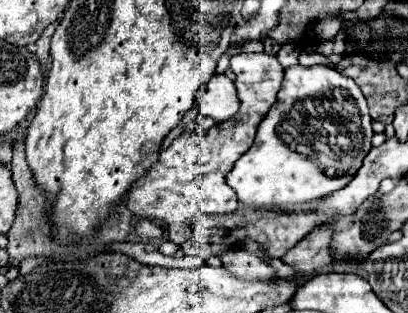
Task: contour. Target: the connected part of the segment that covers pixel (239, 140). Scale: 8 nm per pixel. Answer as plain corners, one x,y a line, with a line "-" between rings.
261,52
261,54
239,54
239,56
233,56
231,58
231,70
235,72
235,88
237,88
237,96
241,100
241,106
239,106
239,112
235,116
231,116
229,120
223,120
223,122
217,122
213,128
207,130
207,134
203,136
197,135
195,132
181,134
179,138
173,140
173,144
165,150
161,150
159,154
159,162
149,170
147,176
143,176
129,192
127,196
127,208
137,214
137,216
143,216
143,218
153,218
153,220
159,220
165,224
167,232
169,232
169,240
177,242
177,244
183,244
189,240
189,234
193,234
193,230
189,230
191,222
205,214
205,216
231,216
239,202
237,202
237,196
235,192
225,184
225,176
231,172
235,160
245,154
253,140
255,140
255,132
257,132
257,126
261,124
261,120
265,118
267,110
273,106
275,102
275,96
281,88
281,80
283,80
283,68
277,60
275,54
267,54
267,52

